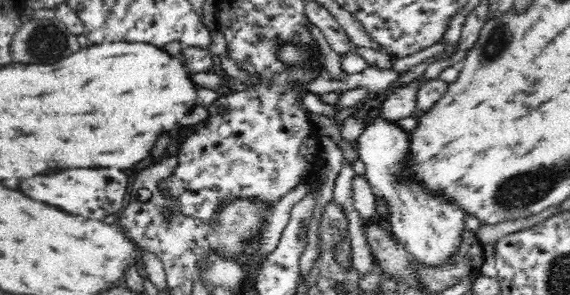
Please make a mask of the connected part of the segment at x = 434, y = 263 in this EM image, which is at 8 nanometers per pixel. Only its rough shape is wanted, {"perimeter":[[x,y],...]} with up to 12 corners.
{"perimeter":[[375,115],[357,156],[393,236],[440,268],[460,250],[464,210],[398,177],[410,137]]}

